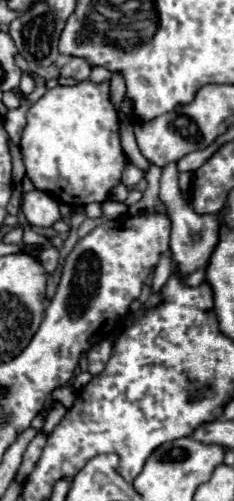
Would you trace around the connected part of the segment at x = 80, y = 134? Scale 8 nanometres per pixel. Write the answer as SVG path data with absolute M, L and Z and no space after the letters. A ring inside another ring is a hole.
M80 81L76 85L58 85L48 89L26 113L26 127L20 139L20 151L26 165L26 177L38 191L44 191L70 207L104 203L110 191L120 183L126 167L126 155L120 143L120 119L110 99L110 81Z

